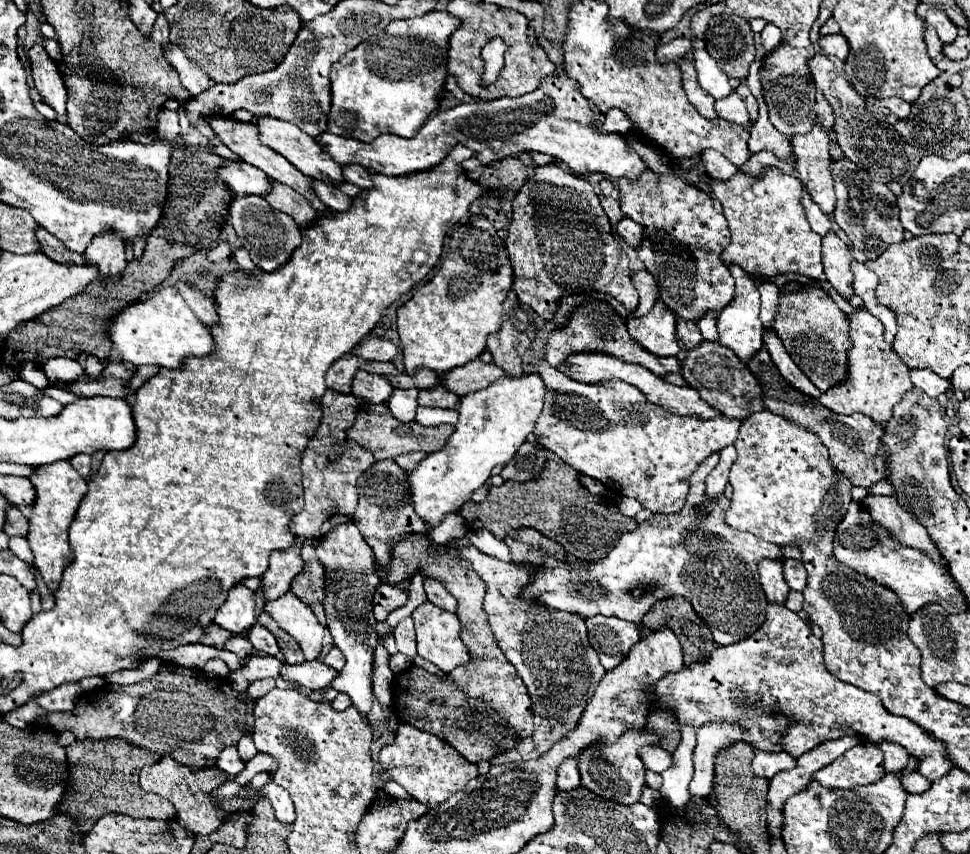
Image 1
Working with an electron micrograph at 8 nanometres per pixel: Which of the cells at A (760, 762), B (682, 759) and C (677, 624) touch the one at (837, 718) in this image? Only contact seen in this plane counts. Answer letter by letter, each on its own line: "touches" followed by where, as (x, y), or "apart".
A: touches (789, 754)
B: touches (687, 724)
C: touches (705, 660)

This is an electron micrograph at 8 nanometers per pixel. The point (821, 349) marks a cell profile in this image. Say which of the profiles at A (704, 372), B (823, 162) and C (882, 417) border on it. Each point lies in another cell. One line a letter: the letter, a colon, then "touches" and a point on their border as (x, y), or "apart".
A: apart
B: apart
C: touches (847, 357)

